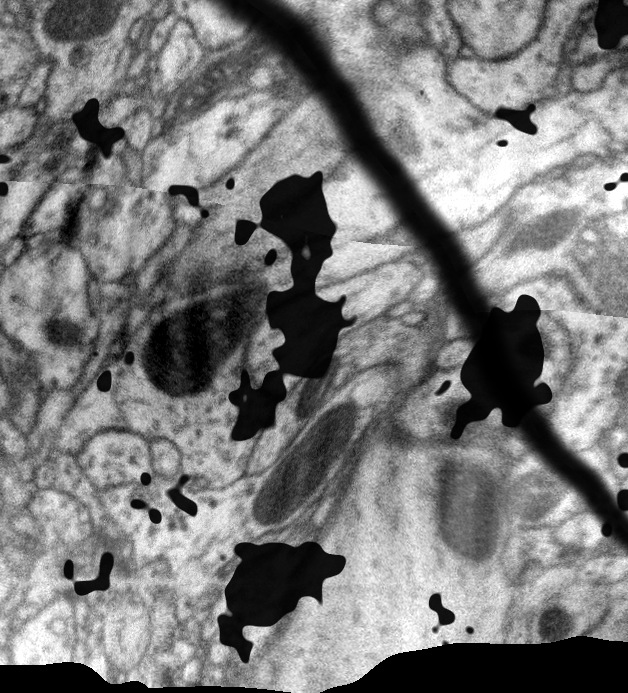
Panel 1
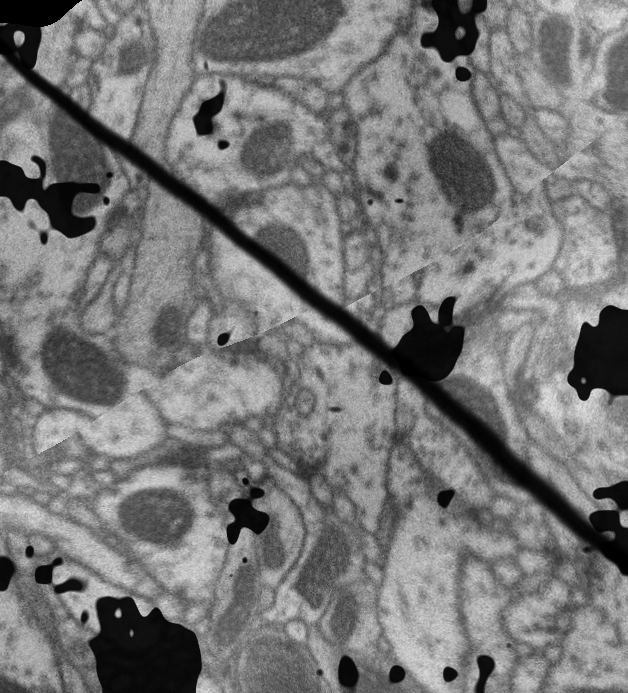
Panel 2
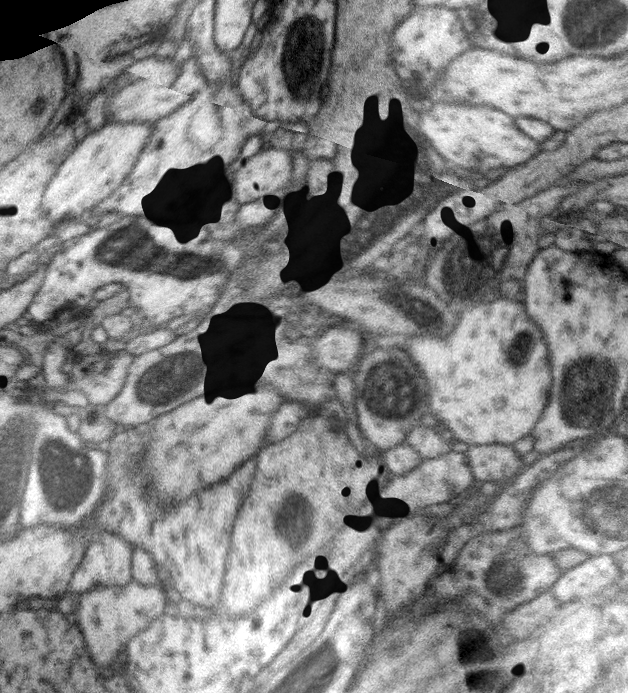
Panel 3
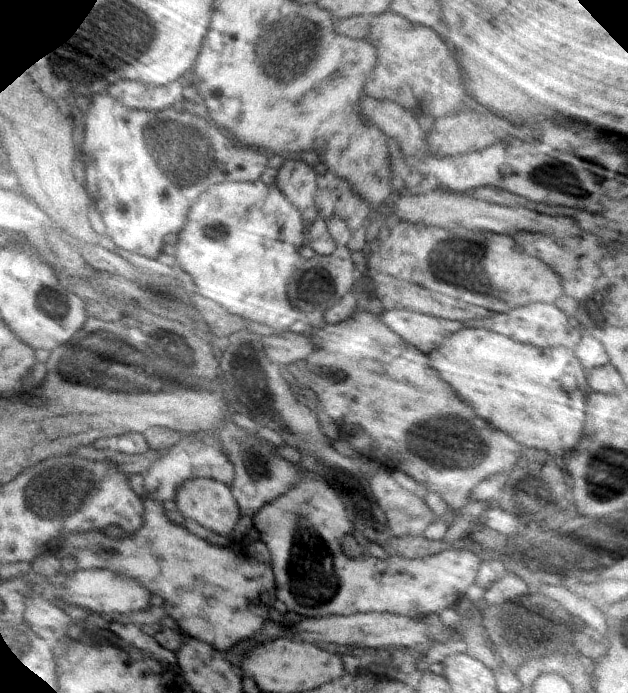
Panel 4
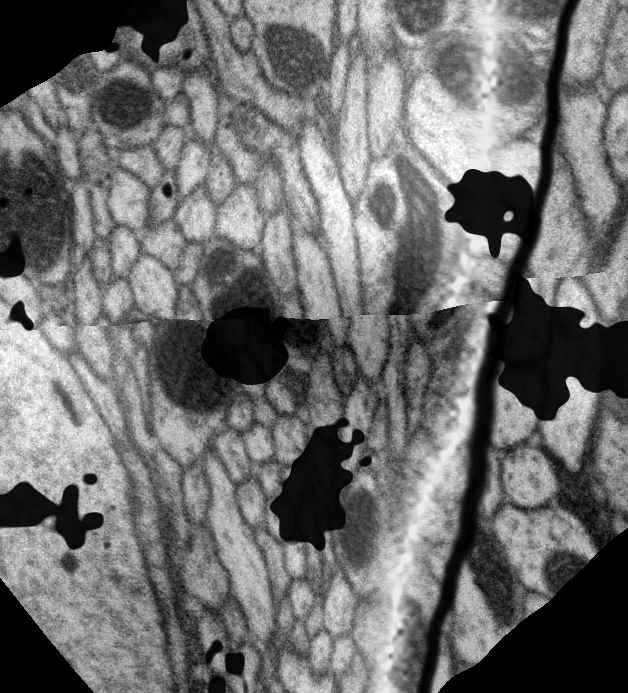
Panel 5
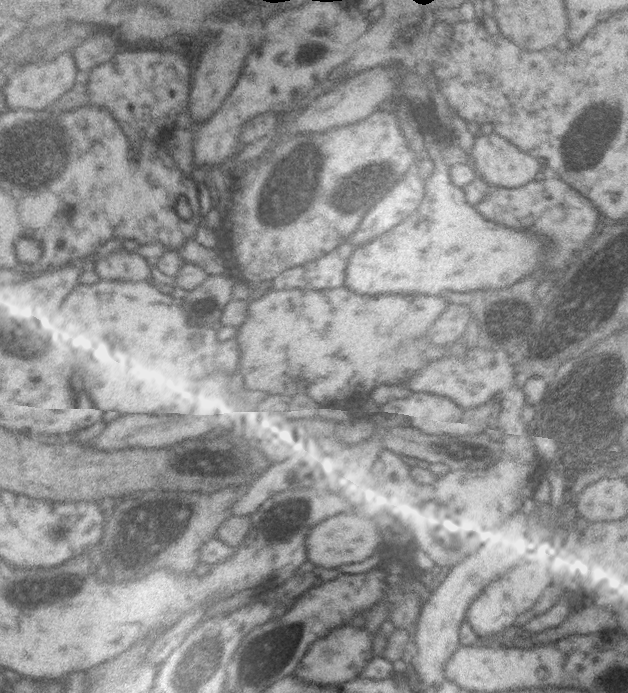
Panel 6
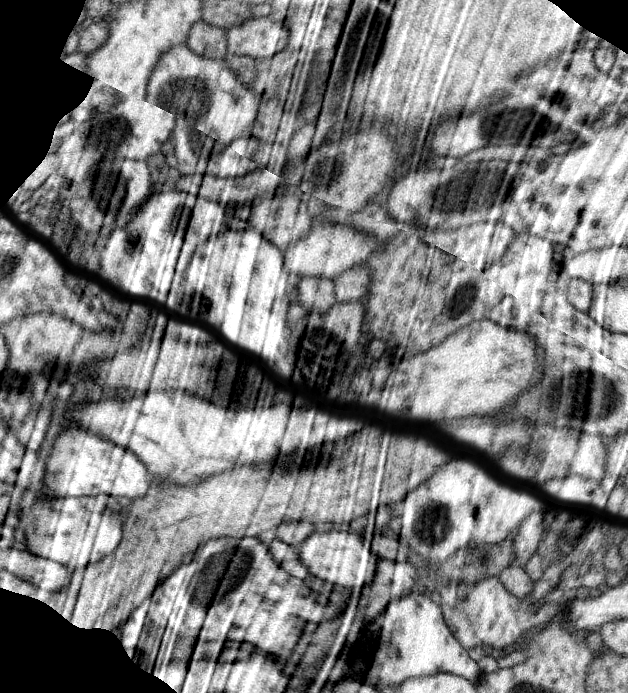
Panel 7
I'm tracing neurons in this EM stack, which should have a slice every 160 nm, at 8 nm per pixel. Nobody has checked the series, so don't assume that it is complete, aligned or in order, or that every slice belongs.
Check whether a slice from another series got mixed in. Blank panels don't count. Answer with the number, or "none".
5

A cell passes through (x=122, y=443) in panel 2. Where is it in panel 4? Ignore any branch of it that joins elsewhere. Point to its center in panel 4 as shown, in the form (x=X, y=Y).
(x=209, y=504)

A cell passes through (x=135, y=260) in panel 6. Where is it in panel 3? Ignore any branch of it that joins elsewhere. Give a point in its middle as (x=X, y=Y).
(x=498, y=463)

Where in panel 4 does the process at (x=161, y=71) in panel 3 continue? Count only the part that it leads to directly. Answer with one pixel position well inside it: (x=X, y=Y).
(x=220, y=683)

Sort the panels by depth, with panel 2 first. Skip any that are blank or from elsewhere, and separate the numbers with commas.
2, 6, 4, 3, 7, 1

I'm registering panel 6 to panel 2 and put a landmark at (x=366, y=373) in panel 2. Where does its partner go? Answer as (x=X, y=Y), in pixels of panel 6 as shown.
(x=277, y=322)

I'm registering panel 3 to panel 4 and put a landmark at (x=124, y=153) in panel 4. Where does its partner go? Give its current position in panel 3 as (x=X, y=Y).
(x=611, y=310)

